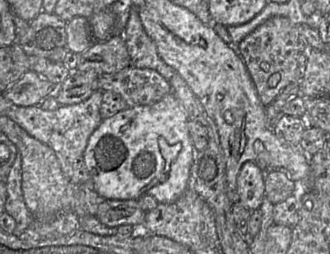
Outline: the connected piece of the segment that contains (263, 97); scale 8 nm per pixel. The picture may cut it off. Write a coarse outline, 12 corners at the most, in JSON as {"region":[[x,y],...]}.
{"region":[[272,17],[237,46],[267,107],[301,81],[299,25]]}

